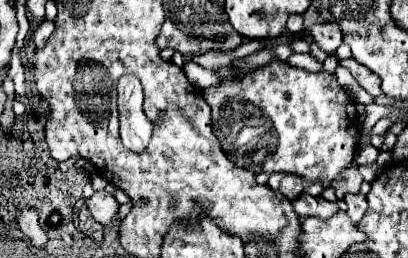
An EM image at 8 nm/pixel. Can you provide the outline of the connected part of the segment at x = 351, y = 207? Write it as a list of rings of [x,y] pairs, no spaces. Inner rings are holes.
[[[356,193],[356,195],[346,195],[344,201],[346,201],[346,205],[348,205],[348,211],[346,211],[348,217],[350,217],[354,223],[358,223],[358,221],[364,217],[366,209],[368,209],[366,197],[364,197],[362,193]]]

